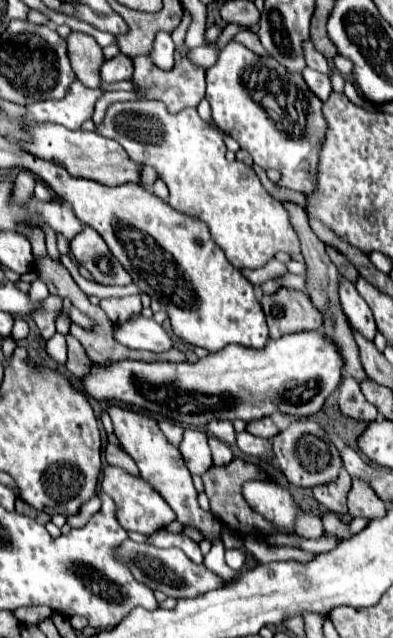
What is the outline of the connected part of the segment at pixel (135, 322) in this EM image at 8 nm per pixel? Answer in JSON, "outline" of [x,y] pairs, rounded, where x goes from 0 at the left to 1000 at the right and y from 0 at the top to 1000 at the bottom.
{"outline":[[[331,498],[326,505],[290,511],[290,533],[321,545],[341,549],[382,549],[382,552],[422,552],[443,539],[433,527],[397,508],[387,498]]]}

